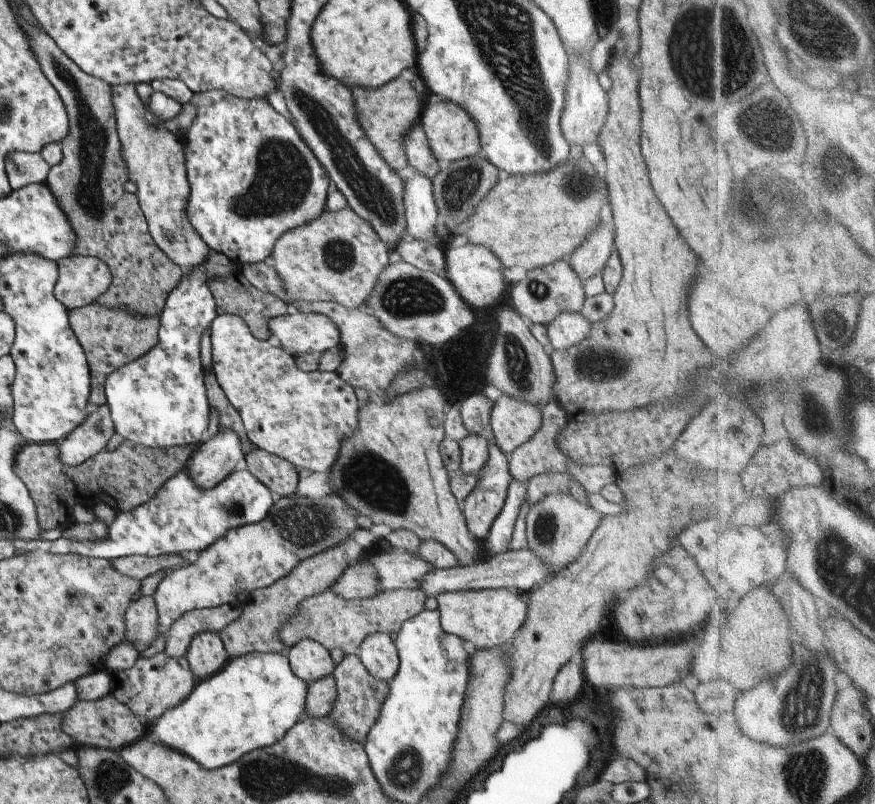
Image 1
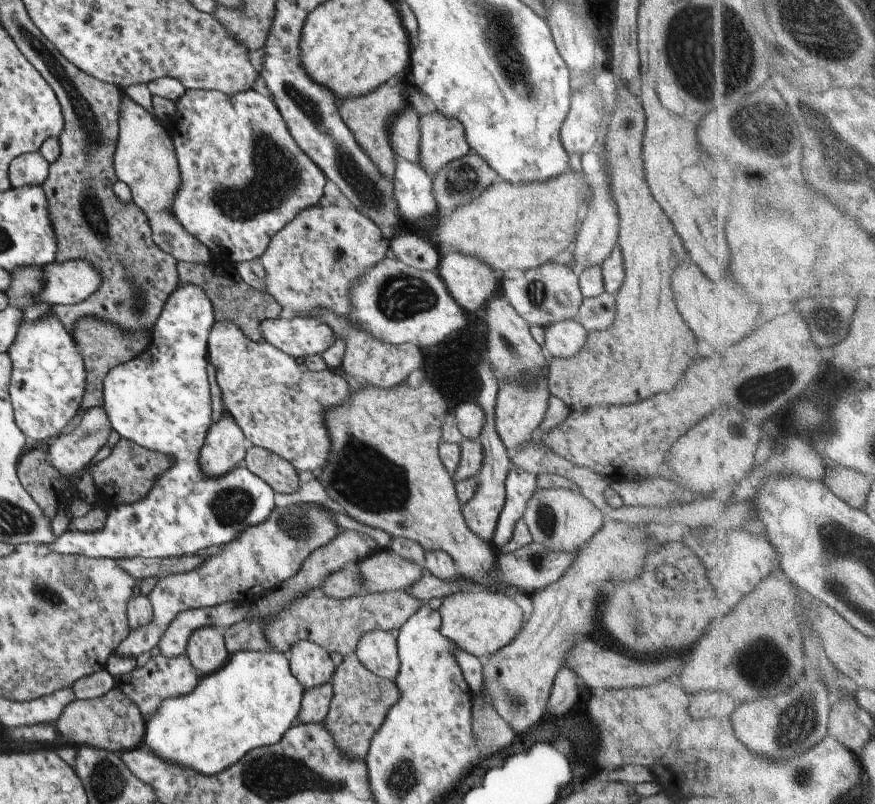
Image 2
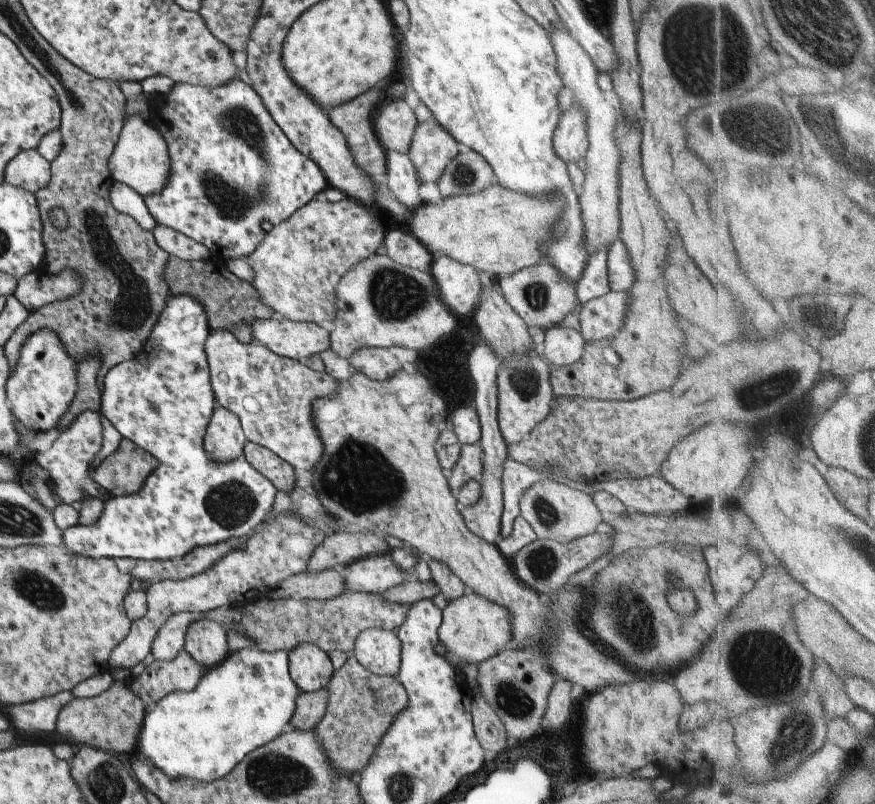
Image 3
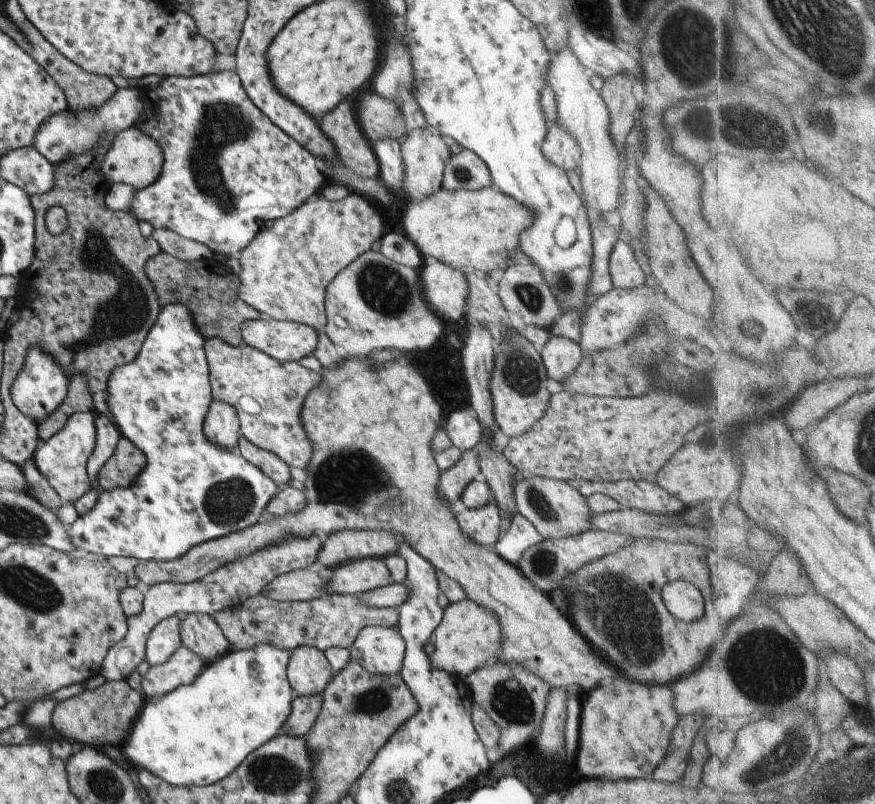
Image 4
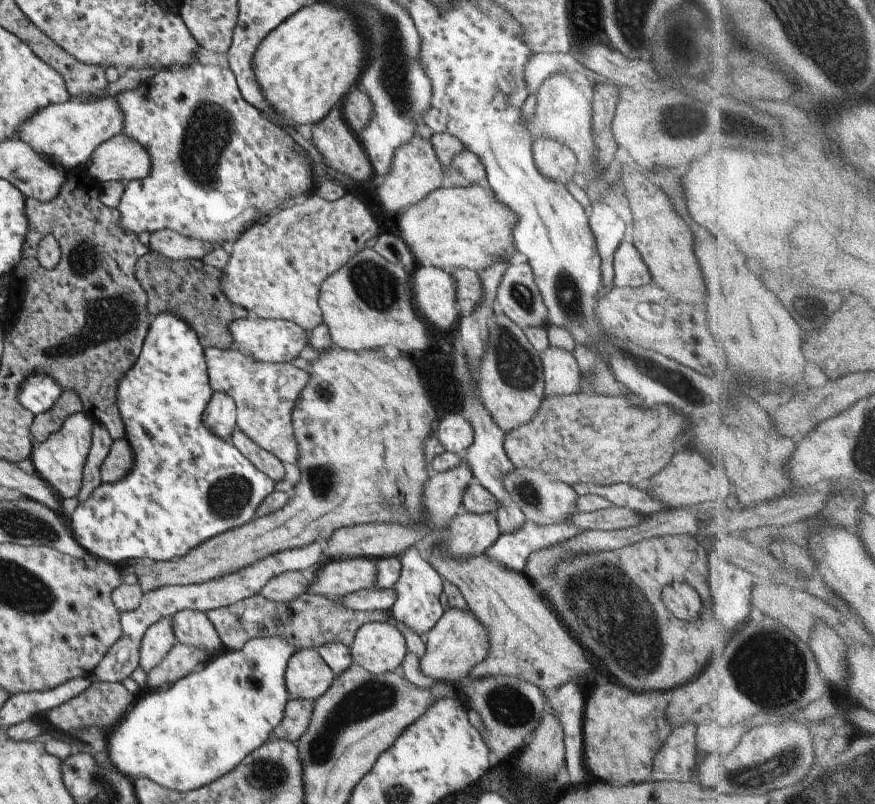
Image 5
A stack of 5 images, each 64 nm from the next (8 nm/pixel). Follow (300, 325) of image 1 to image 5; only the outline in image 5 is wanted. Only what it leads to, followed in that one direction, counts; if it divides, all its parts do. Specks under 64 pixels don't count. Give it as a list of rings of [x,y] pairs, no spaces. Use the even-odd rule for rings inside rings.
[[[252,315],[229,322],[227,334],[231,334],[231,347],[259,362],[289,363],[309,345],[309,333],[303,332],[297,324],[281,319],[260,319]]]

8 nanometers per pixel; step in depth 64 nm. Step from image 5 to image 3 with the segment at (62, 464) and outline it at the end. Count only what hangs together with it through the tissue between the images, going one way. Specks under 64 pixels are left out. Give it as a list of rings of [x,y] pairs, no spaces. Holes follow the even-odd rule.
[[[84,411],[73,418],[67,426],[66,431],[62,432],[53,442],[51,448],[43,452],[33,453],[31,460],[41,466],[41,470],[46,472],[47,480],[55,494],[65,505],[71,502],[79,502],[79,519],[77,524],[91,524],[95,518],[101,516],[103,510],[104,491],[95,484],[91,473],[87,473],[88,465],[93,456],[101,447],[101,424],[99,424],[99,411]],[[83,496],[87,496],[86,499]],[[83,498],[83,500],[81,499]]]

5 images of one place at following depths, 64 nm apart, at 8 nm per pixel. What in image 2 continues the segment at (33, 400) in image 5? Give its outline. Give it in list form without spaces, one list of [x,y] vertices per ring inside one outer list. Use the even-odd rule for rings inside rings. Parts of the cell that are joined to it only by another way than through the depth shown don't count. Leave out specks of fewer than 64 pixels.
[[[21,265],[10,270],[9,286],[2,292],[5,294],[8,304],[20,311],[20,321],[17,330],[10,344],[8,351],[12,362],[12,371],[8,382],[8,393],[13,411],[13,418],[17,428],[33,440],[47,440],[57,438],[61,430],[73,420],[78,413],[80,402],[84,395],[85,388],[85,367],[81,353],[78,351],[74,337],[71,336],[62,325],[60,318],[52,311],[52,304],[37,302],[33,296],[40,294],[44,287],[44,266],[45,265]]]

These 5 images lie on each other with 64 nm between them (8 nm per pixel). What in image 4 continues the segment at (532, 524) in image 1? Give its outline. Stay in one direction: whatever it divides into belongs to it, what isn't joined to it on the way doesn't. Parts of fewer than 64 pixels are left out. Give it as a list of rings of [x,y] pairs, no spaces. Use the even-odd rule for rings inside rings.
[[[528,474],[522,475],[521,480],[511,481],[510,489],[515,511],[529,520],[533,528],[545,539],[568,538],[591,529],[589,518],[594,513],[589,510],[589,506],[585,506],[585,497],[566,484],[566,481]]]

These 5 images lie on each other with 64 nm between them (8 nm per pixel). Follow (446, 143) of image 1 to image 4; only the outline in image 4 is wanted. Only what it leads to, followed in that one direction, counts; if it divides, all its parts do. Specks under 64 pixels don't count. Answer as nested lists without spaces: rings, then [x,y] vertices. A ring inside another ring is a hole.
[[[426,126],[411,130],[401,141],[399,154],[403,164],[403,180],[398,192],[408,193],[407,201],[421,200],[424,195],[432,195],[433,191],[440,189],[442,169],[447,158],[450,158],[449,148],[443,140],[439,133]]]

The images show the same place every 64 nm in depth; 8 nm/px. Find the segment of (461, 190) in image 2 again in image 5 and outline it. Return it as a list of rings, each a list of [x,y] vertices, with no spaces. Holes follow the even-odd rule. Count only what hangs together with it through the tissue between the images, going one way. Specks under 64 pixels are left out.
[[[466,149],[451,158],[446,174],[451,186],[475,185],[475,182],[485,178],[485,170],[479,156]]]

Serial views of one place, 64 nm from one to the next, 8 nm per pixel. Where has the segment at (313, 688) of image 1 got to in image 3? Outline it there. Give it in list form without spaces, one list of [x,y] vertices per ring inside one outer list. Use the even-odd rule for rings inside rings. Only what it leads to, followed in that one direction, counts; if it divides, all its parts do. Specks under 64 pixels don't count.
[[[327,690],[299,692],[295,698],[295,709],[289,718],[288,729],[309,732],[321,720],[327,704]]]

